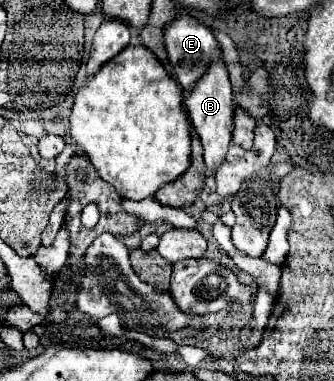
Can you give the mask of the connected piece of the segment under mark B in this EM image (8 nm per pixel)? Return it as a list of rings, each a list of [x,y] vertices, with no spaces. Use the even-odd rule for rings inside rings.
[[[216,61],[202,81],[196,83],[192,93],[186,97],[186,109],[190,115],[190,121],[202,141],[204,147],[204,163],[208,173],[214,173],[228,153],[228,145],[232,143],[232,125],[234,125],[234,95],[228,81],[228,71],[224,67],[224,61]]]

